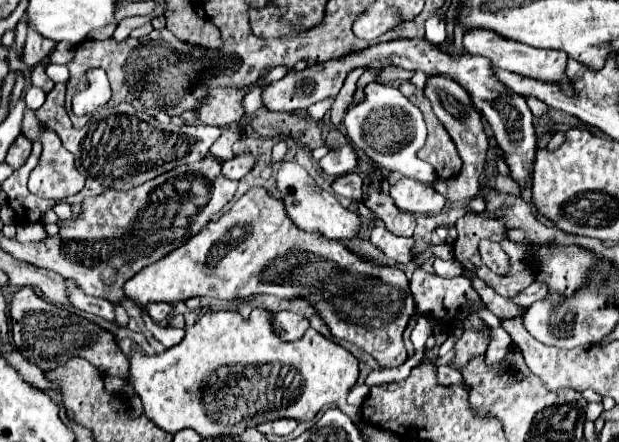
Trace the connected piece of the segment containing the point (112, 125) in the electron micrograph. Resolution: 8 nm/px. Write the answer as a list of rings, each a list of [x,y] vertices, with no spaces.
[[[56,83],[54,89],[48,93],[46,103],[36,111],[36,117],[40,119],[42,127],[48,127],[50,131],[54,131],[62,145],[76,157],[76,167],[78,171],[86,177],[86,187],[74,195],[74,197],[66,198],[61,201],[69,205],[82,203],[86,197],[90,195],[100,195],[106,189],[116,189],[116,191],[124,191],[124,189],[132,189],[136,185],[142,185],[178,165],[186,165],[186,163],[194,163],[200,161],[208,155],[212,143],[219,138],[223,129],[210,125],[184,125],[184,123],[168,123],[164,127],[164,123],[158,123],[154,117],[150,117],[148,113],[138,111],[134,105],[114,105],[114,107],[102,107],[98,111],[98,121],[92,119],[88,121],[82,129],[74,129],[70,123],[70,117],[66,113],[64,107],[64,99],[66,97],[66,83]]]

